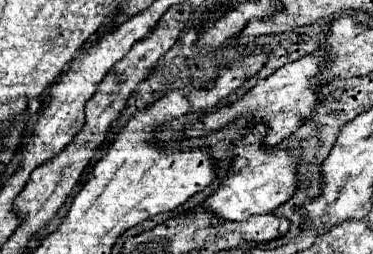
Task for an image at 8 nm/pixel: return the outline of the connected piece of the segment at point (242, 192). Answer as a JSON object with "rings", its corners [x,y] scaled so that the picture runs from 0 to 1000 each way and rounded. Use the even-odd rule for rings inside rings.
{"rings":[[[708,563],[638,571],[638,594],[627,610],[627,665],[547,791],[547,815],[601,870],[665,870],[676,846],[729,839],[745,807],[794,768],[804,728],[804,642],[810,587],[735,587],[713,579]]]}

